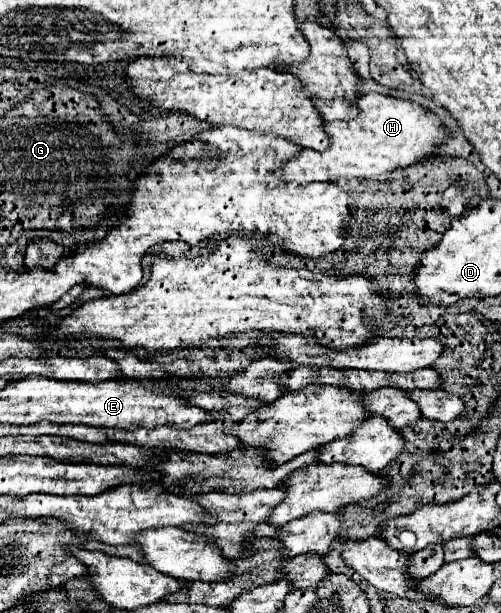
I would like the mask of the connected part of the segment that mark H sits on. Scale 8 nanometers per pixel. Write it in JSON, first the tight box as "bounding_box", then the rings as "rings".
{"bounding_box":[275,93,449,185],"rings":[[[379,93],[359,95],[355,103],[359,109],[355,119],[323,123],[329,137],[325,151],[301,149],[291,161],[275,169],[275,175],[279,177],[281,173],[283,181],[297,181],[301,185],[311,181],[335,181],[335,177],[377,177],[431,157],[437,143],[441,145],[449,139],[449,131],[439,123],[435,113],[417,103]]]}

